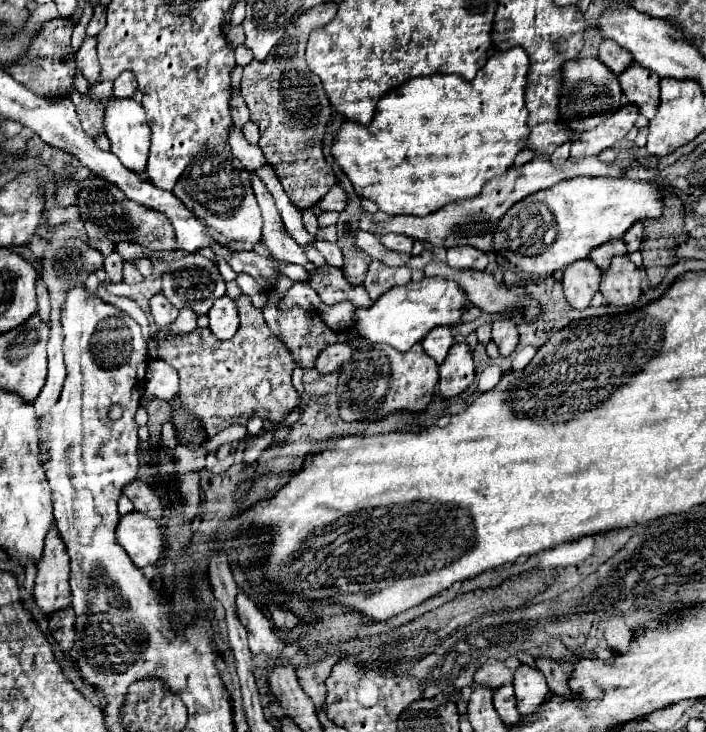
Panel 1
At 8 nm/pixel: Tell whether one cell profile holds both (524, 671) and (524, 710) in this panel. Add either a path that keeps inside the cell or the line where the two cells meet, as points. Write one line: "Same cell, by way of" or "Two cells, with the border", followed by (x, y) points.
Same cell, by way of (532, 687)

